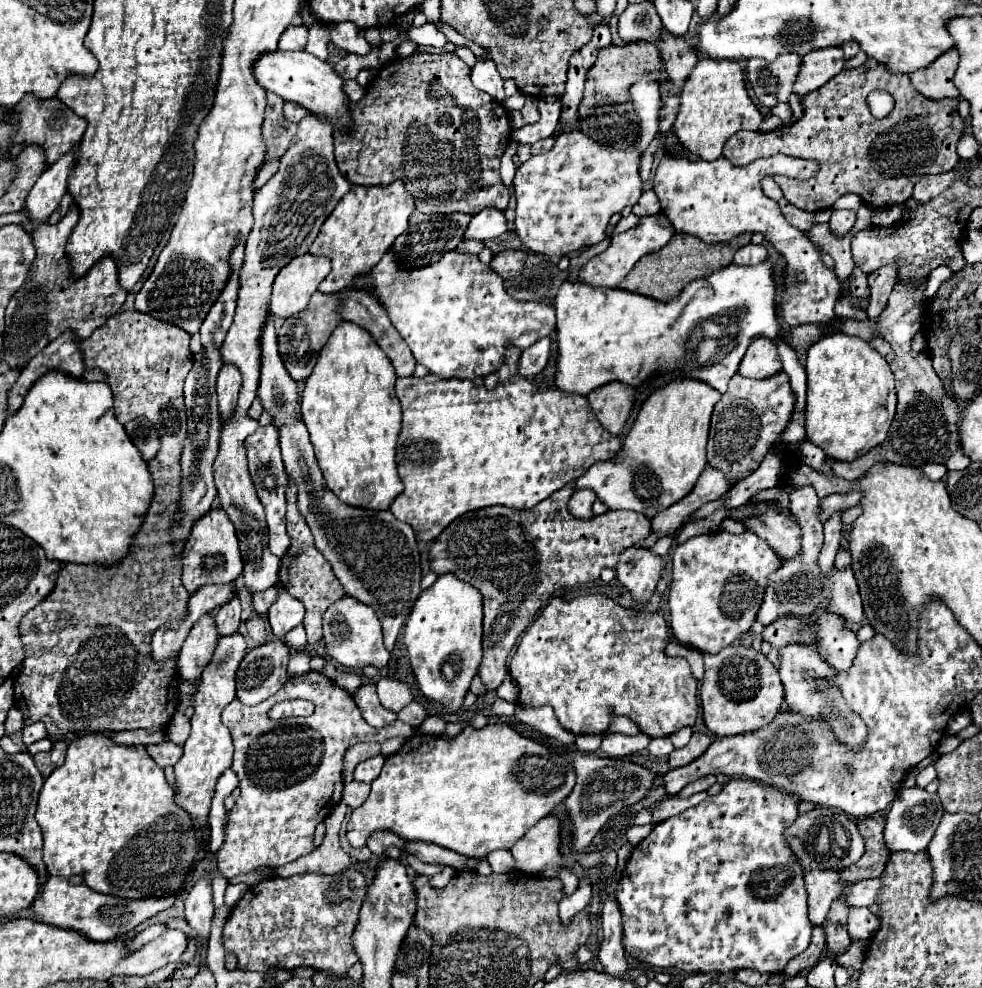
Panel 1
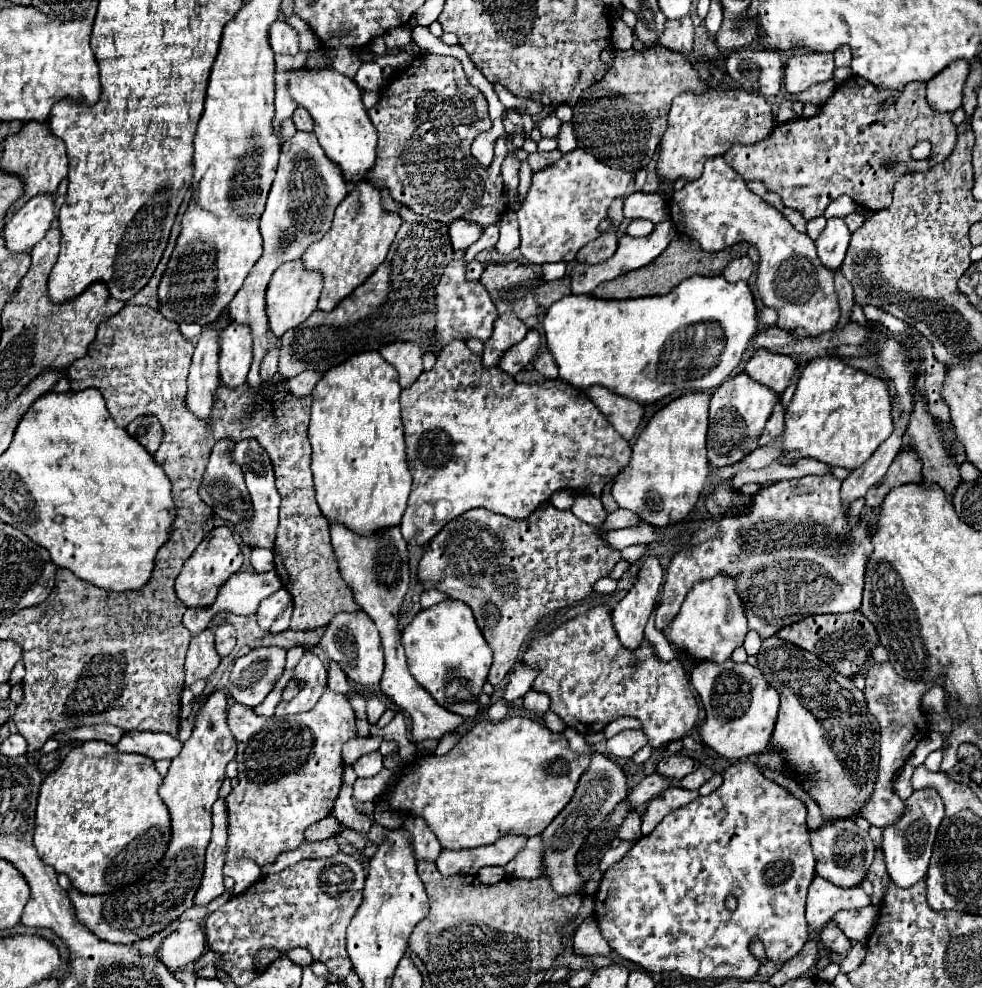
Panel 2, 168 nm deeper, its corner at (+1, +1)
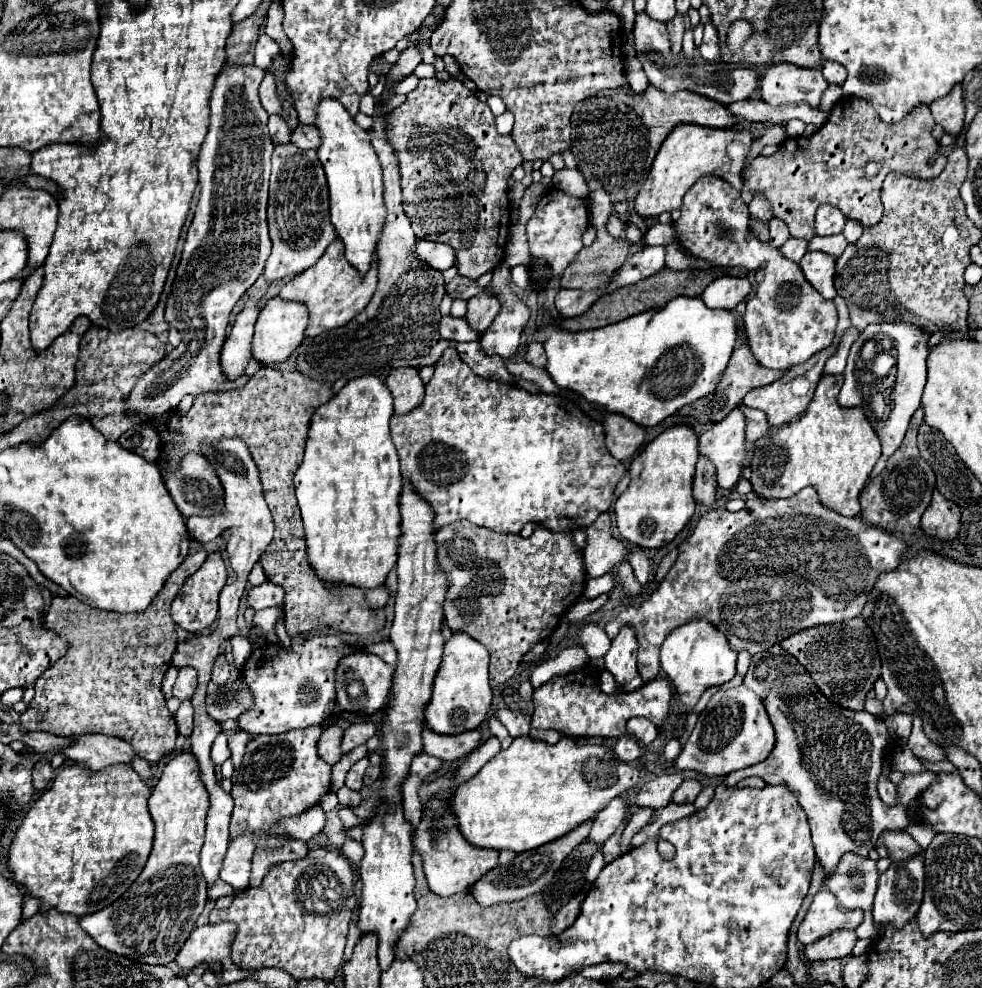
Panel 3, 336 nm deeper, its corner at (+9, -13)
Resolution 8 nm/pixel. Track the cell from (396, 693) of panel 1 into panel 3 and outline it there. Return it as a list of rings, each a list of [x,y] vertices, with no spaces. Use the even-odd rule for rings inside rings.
[[[373,721],[353,723],[343,735],[343,753],[349,753],[353,747],[367,743],[375,733],[377,733],[377,729],[375,729]]]

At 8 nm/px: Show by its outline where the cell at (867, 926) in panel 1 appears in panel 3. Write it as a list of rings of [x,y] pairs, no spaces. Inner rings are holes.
[[[833,931],[825,935],[823,939],[817,939],[811,945],[805,945],[805,957],[809,961],[821,961],[821,959],[843,959],[851,955],[851,949],[857,943],[855,931]]]

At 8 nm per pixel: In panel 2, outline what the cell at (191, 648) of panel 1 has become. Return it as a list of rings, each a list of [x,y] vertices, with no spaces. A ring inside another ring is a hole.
[[[205,629],[191,639],[185,661],[185,685],[193,685],[197,679],[207,679],[219,665],[219,655],[213,645],[213,633]]]

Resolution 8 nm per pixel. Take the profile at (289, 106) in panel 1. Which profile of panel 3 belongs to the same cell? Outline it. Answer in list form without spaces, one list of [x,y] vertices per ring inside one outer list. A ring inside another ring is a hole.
[[[299,125],[291,133],[291,143],[299,149],[317,149],[319,147],[319,131],[311,125]]]

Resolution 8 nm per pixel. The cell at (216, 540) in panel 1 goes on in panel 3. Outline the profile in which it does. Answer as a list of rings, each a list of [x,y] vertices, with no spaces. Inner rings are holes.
[[[219,551],[209,553],[205,563],[191,577],[187,577],[179,595],[173,599],[173,605],[171,605],[173,621],[181,629],[191,631],[191,633],[197,633],[197,631],[209,627],[217,619],[217,597],[219,597],[219,591],[223,589],[225,583],[227,583],[227,567],[225,567],[221,553]]]

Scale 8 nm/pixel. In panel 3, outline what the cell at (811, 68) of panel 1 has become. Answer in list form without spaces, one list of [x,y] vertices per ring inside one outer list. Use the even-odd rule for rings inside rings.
[[[777,63],[763,73],[759,89],[761,99],[769,105],[801,101],[819,105],[827,85],[829,83],[823,79],[819,69],[801,69],[791,63]]]

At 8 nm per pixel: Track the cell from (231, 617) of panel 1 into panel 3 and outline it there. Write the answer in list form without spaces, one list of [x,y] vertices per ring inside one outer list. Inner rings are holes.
[[[221,653],[213,665],[213,673],[211,673],[211,681],[217,685],[225,685],[229,679],[229,663],[225,659],[225,655]]]

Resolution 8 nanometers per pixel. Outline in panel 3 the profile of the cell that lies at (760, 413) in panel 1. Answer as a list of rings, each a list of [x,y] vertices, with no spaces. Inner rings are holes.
[[[737,405],[725,419],[705,429],[699,435],[699,455],[711,459],[717,469],[717,483],[723,489],[733,487],[741,479],[745,449],[747,417],[743,407]]]

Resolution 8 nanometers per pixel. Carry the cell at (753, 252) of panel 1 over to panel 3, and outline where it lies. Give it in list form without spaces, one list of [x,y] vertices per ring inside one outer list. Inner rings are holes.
[[[719,277],[707,287],[707,291],[703,291],[701,299],[713,309],[735,309],[737,303],[749,293],[751,283],[747,277]]]

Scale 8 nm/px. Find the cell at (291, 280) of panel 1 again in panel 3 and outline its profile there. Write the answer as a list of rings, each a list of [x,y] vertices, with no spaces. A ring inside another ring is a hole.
[[[279,295],[267,299],[267,303],[263,305],[259,319],[255,323],[255,337],[253,337],[253,357],[259,363],[279,363],[285,361],[295,349],[297,345],[303,341],[305,337],[305,327],[307,327],[307,307],[303,307],[303,303],[295,303],[295,301],[287,301],[281,299]]]

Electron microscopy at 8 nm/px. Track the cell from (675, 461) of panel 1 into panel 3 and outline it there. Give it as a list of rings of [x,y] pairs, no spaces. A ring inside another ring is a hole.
[[[673,425],[647,443],[631,461],[631,483],[615,501],[613,513],[621,537],[633,545],[659,549],[687,525],[695,511],[691,491],[695,463],[699,459],[698,436],[693,427]]]

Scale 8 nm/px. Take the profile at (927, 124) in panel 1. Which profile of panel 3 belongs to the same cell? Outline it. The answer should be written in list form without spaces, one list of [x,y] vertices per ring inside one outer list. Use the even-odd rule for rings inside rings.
[[[845,95],[831,109],[827,121],[811,137],[785,139],[769,157],[755,157],[741,171],[743,183],[751,195],[763,195],[773,211],[773,217],[787,223],[791,237],[815,237],[815,213],[819,205],[835,205],[847,219],[859,221],[863,227],[879,223],[883,205],[879,199],[881,183],[891,171],[917,179],[937,177],[947,163],[941,155],[941,145],[931,135],[933,117],[927,105],[915,107],[897,123],[883,123],[871,103]]]

